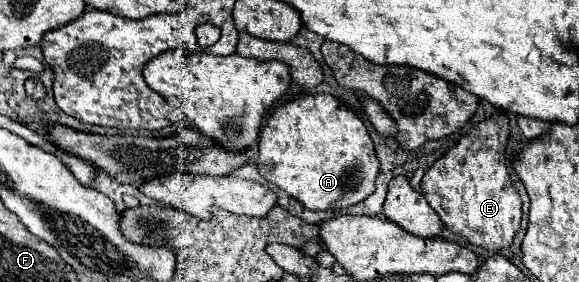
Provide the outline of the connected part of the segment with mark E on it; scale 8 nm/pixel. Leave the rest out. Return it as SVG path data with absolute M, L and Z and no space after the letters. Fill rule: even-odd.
M503 112L475 124L457 146L441 156L423 176L421 190L445 228L477 248L499 252L513 244L521 224L521 196L515 190L505 160L509 120Z

